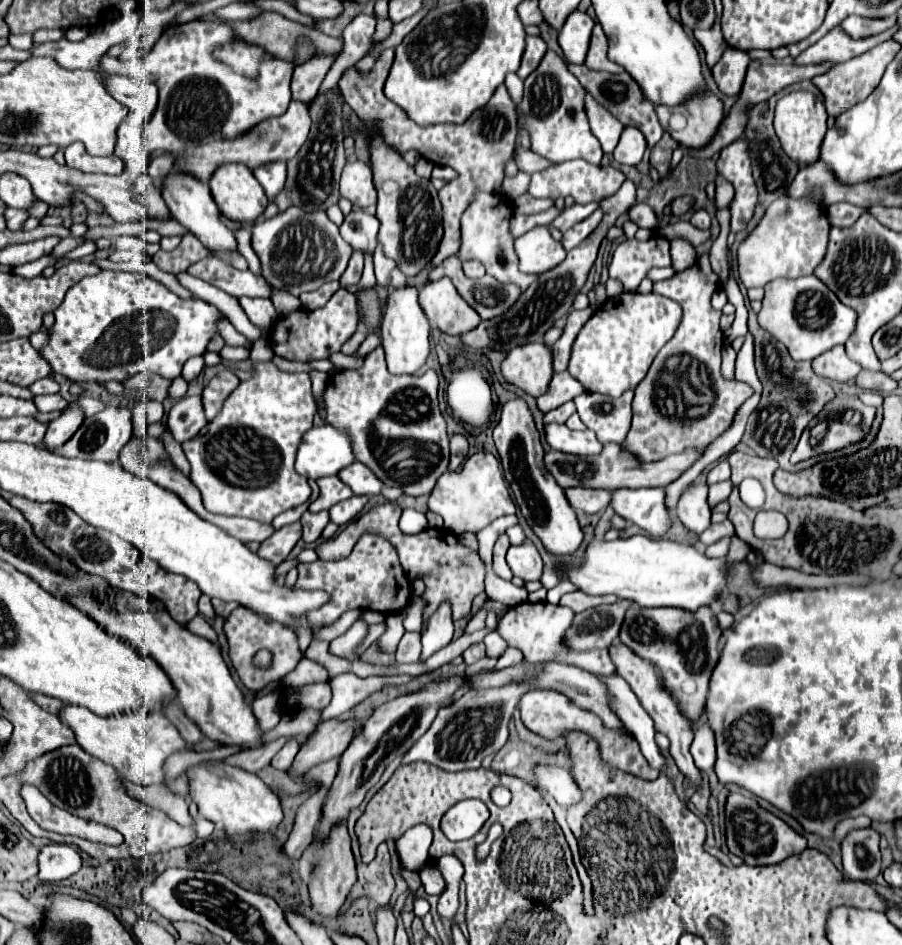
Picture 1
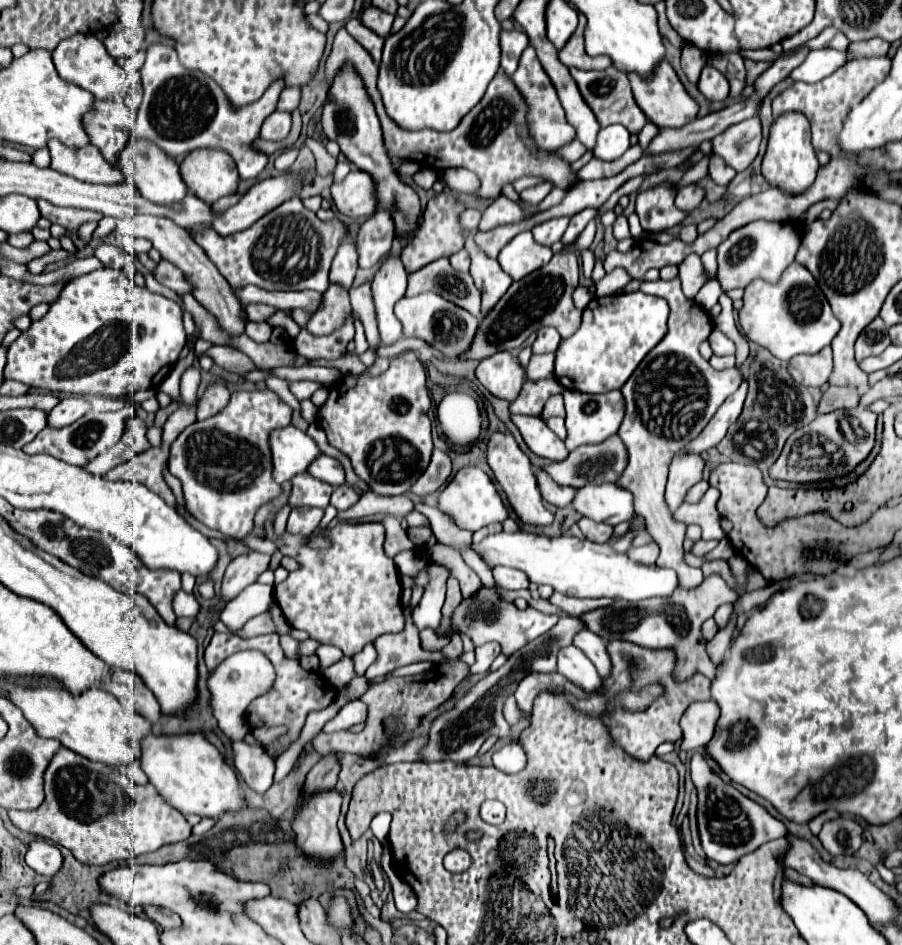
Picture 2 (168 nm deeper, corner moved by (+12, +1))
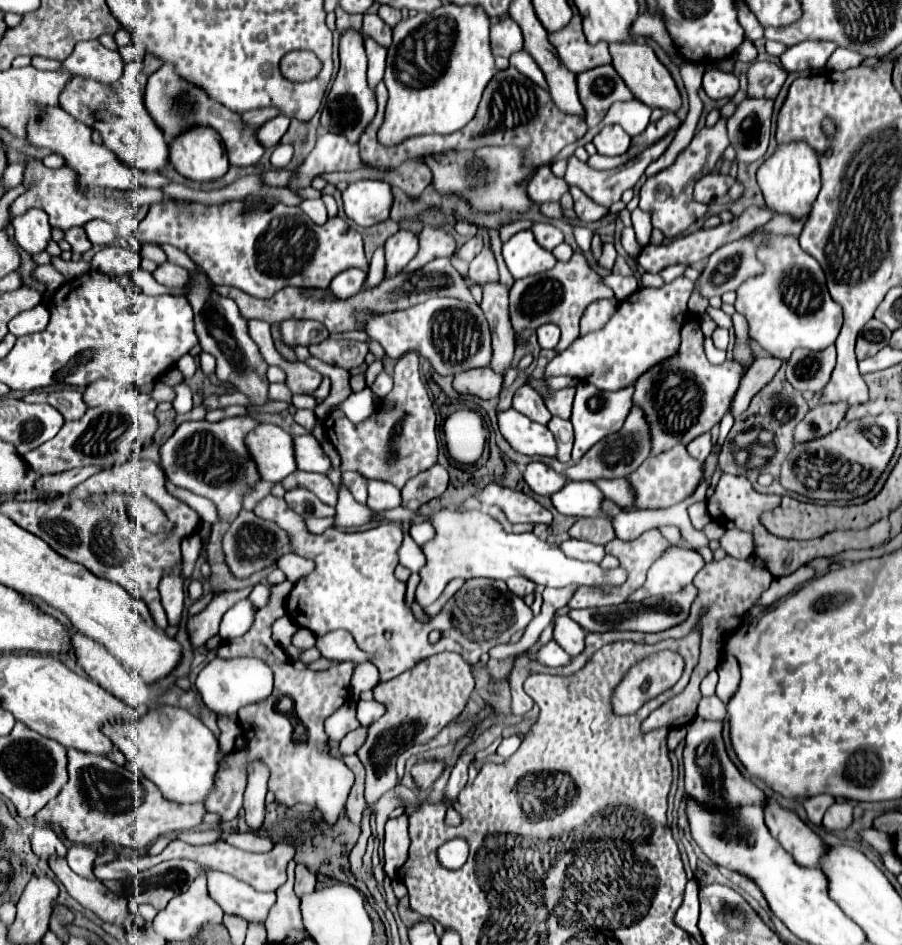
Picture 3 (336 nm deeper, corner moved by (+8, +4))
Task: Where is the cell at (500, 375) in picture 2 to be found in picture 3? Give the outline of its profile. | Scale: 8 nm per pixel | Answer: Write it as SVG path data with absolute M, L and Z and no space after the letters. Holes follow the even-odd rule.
M490 367L464 371L454 377L454 391L460 395L474 395L478 399L494 399L502 391L502 375L492 373Z

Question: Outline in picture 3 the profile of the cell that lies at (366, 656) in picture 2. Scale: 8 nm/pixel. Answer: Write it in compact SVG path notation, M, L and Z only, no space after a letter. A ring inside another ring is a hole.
M288 581L274 585L270 589L270 597L274 597L274 605L262 607L254 615L254 623L242 637L236 637L232 641L224 641L218 649L218 657L256 657L268 663L268 667L274 673L274 691L258 703L244 705L238 711L238 719L242 725L242 733L246 739L246 747L242 751L232 751L220 761L218 773L216 773L216 787L206 799L206 809L220 813L222 821L230 821L238 815L244 801L244 789L246 789L246 777L248 777L248 765L252 761L262 761L270 769L270 781L268 791L275 795L275 801L286 806L296 803L306 803L312 807L318 807L324 813L324 821L334 823L346 805L348 791L354 783L354 773L346 767L346 763L330 753L328 737L324 733L324 721L338 711L348 695L350 695L350 677L354 663L338 663L332 665L326 671L296 671L288 659L288 655L282 651L282 647L272 639L272 623L286 615L286 597L290 593L292 585ZM280 697L290 697L294 707L288 713L280 713L276 709ZM296 725L304 725L306 739L298 741L294 739Z

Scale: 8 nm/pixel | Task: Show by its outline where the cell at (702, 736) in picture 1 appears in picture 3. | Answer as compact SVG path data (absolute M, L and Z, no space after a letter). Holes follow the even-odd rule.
M704 697L698 705L698 717L702 719L724 719L726 717L726 705L716 697Z

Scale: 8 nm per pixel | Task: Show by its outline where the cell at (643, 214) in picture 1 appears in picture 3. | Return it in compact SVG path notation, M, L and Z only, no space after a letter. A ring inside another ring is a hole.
M720 117L714 127L700 129L694 135L694 139L690 141L690 145L682 153L678 153L676 161L668 169L648 177L646 183L642 185L642 189L640 189L640 209L650 213L652 227L660 229L666 239L672 239L672 237L680 235L694 221L698 221L706 215L708 205L694 201L694 195L692 195L694 183L702 175L714 171L718 159L722 157L722 153L728 145L730 145L730 141L728 141L728 135L726 135L726 117Z

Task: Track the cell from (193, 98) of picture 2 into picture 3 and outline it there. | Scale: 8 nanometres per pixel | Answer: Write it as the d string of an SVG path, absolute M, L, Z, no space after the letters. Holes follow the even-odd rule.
M168 63L162 65L156 73L150 75L144 99L146 99L146 109L148 109L150 117L162 129L166 141L172 141L174 135L180 135L184 129L190 129L192 121L194 121L194 123L206 123L206 125L214 127L220 133L222 143L224 143L226 153L228 153L228 159L236 167L254 165L254 163L258 163L258 159L264 153L264 147L254 137L256 127L250 127L250 125L242 123L242 119L240 119L238 113L234 113L234 111L226 109L224 105L212 101L196 85L188 85L186 81L182 81L180 77L176 77L172 65L168 65Z

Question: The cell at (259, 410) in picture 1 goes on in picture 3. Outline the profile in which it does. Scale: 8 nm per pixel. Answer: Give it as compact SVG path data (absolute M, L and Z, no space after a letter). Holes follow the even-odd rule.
M250 415L246 417L230 417L224 419L220 423L210 423L210 421L184 421L180 423L180 427L176 429L176 433L160 447L160 467L166 473L168 481L174 483L176 487L188 489L200 497L206 497L210 501L216 503L218 507L218 515L222 523L230 523L232 519L236 519L236 515L242 509L242 495L250 489L252 483L256 483L258 473L256 473L256 465L252 465L250 461L250 453L244 445L244 435L248 431L252 431L258 425L258 421Z

